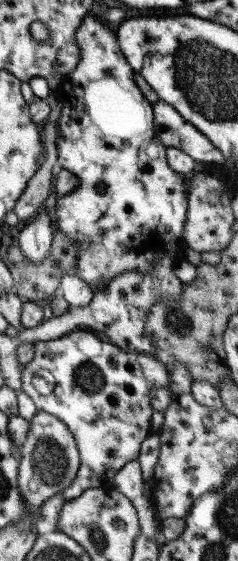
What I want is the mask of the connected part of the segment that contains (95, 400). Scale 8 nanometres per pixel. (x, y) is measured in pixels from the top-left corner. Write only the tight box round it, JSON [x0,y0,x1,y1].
[21,328,168,500]

